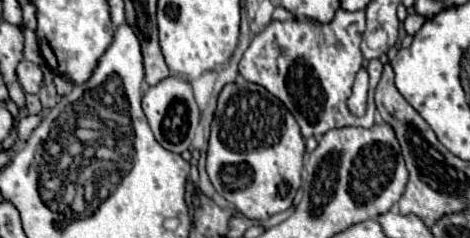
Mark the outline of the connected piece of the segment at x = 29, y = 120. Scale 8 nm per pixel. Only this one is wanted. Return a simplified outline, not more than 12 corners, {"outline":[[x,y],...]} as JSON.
{"outline":[[28,114],[18,122],[20,144],[40,124],[42,114]]}

